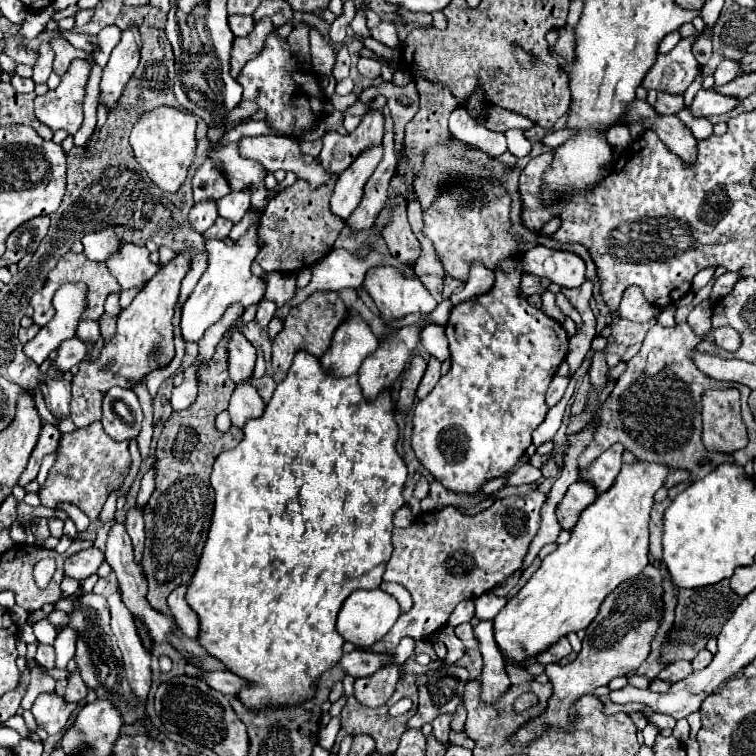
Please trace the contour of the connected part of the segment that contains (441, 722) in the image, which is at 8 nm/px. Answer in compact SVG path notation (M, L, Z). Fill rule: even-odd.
M445 714L445 716L437 716L437 720L433 720L433 736L441 742L449 740L449 732L451 732L451 720L453 714Z

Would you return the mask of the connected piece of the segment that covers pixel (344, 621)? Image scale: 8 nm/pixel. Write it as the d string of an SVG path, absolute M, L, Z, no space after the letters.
M375 588L375 590L357 590L357 592L353 592L345 602L343 602L343 606L341 606L341 610L339 610L339 618L337 618L337 632L347 640L347 642L351 642L351 644L355 644L355 642L359 642L359 644L355 644L355 646L369 646L369 644L363 644L363 642L377 642L377 640L381 640L391 628L393 628L393 624L397 622L397 618L399 618L399 614L401 614L401 610L399 610L399 604L397 604L397 600L391 596L391 594L387 594L387 592L383 592L381 588Z

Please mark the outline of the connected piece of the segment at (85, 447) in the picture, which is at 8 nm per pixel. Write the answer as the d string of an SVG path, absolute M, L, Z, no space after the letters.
M93 422L85 428L77 428L75 432L61 434L55 464L49 470L45 486L39 490L41 504L55 508L57 502L71 502L79 506L89 516L89 520L97 520L107 496L123 484L129 468L129 442L117 442L109 438L101 422Z

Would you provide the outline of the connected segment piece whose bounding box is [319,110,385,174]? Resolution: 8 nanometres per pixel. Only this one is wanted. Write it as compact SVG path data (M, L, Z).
M369 110L361 116L361 124L351 134L325 132L321 164L331 172L343 172L365 148L381 144L385 134L385 116L379 110Z

